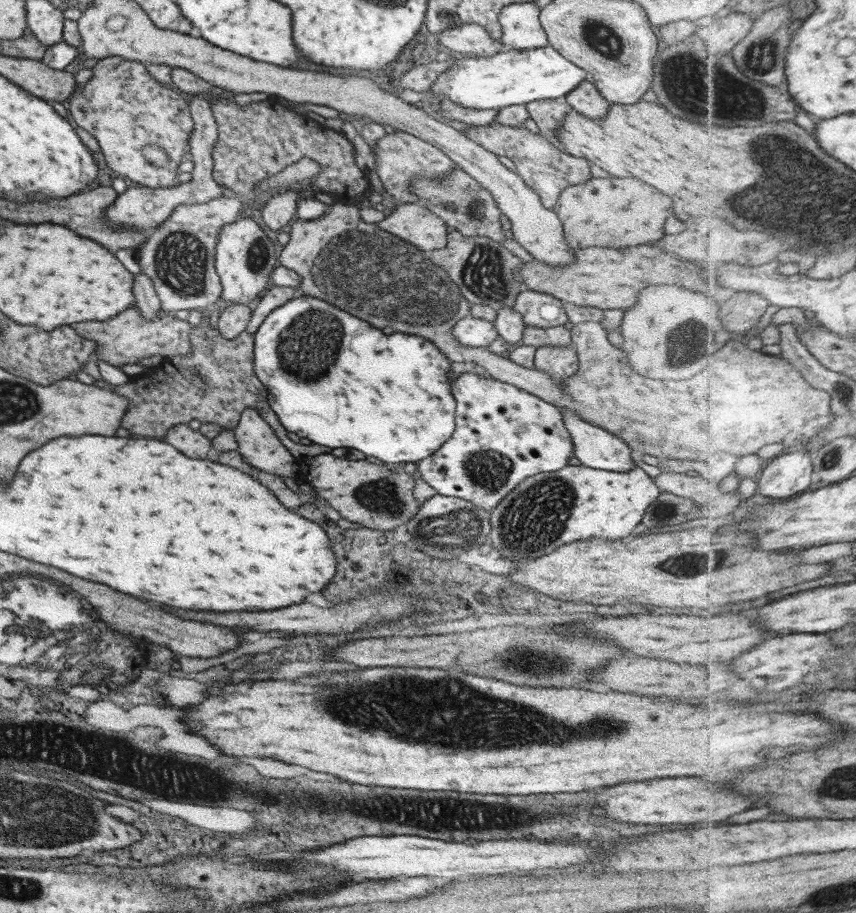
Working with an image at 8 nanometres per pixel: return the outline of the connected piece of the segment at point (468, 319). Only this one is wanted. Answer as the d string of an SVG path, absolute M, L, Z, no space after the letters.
M468 314L454 326L452 334L465 347L485 347L499 337L495 323Z

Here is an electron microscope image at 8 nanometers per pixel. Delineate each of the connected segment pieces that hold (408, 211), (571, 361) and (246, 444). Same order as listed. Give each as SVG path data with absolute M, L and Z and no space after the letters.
M419 202L398 203L393 212L376 226L426 252L444 248L451 230L445 221Z
M544 345L535 350L534 368L548 374L563 390L566 378L579 369L579 358L573 347Z
M248 407L241 413L241 418L234 428L235 438L238 442L238 454L250 467L288 478L300 479L299 467L295 464L296 457L292 456L285 444L276 436L275 430L266 422L257 408Z

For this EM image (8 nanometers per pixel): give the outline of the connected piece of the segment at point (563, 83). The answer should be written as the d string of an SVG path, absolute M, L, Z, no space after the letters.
M549 45L536 49L506 49L498 55L486 57L459 56L431 86L430 91L460 107L476 110L495 109L528 104L533 100L553 99L566 96L584 79L587 72L560 55Z

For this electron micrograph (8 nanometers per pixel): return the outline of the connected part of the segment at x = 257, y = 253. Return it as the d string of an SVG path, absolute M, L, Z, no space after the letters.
M249 214L227 224L220 231L215 251L215 269L221 280L222 300L232 305L254 302L258 294L266 290L271 274L280 265L276 258L276 247Z

